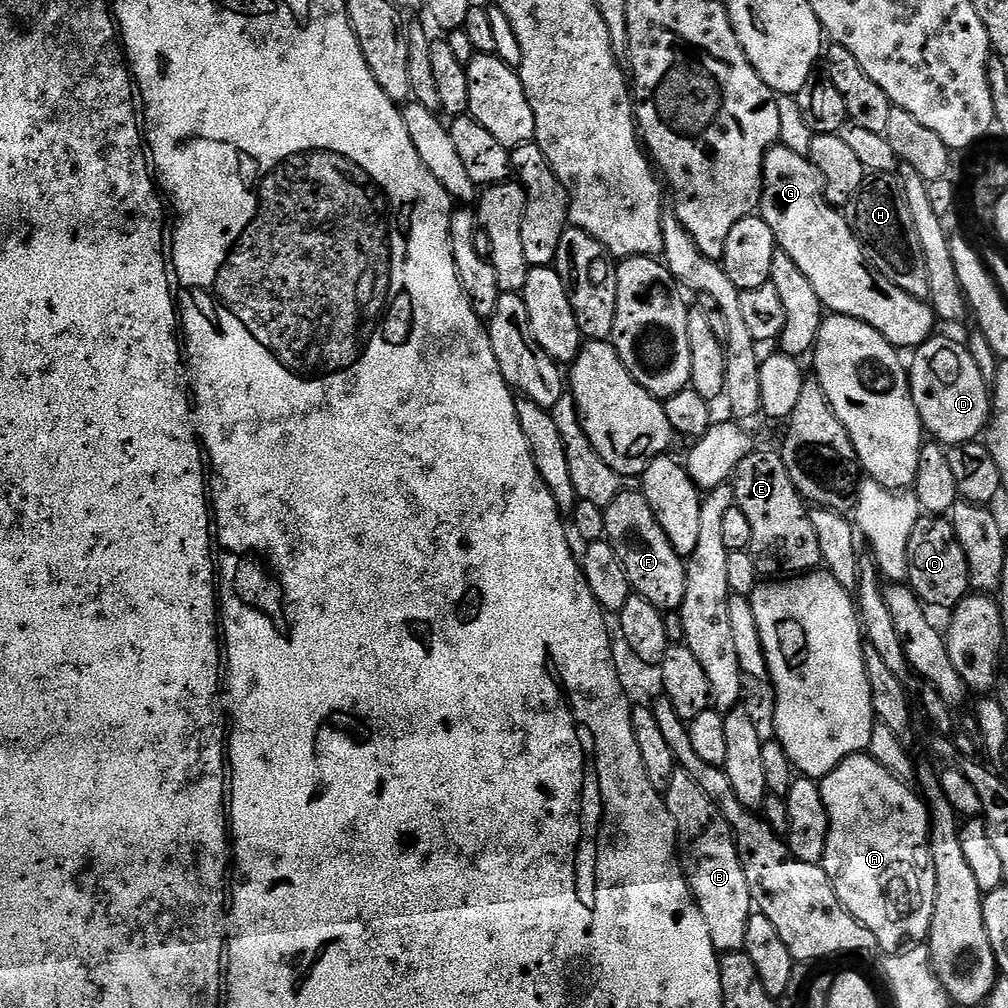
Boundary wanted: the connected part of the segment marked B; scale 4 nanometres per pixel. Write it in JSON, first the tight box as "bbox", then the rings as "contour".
{"bbox":[666,771,754,954],"contour":[[[676,771],[666,793],[666,803],[670,814],[676,819],[680,866],[698,910],[702,910],[702,918],[706,918],[710,942],[714,942],[720,954],[741,951],[746,942],[746,926],[754,914],[754,905],[742,862],[738,858],[732,827],[689,772]]]}

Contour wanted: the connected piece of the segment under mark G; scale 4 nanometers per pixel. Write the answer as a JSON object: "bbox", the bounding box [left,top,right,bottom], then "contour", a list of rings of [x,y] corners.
{"bbox":[758,146,938,350],"contour":[[[777,146],[768,152],[768,157],[764,160],[764,196],[760,199],[758,215],[766,222],[766,226],[770,226],[770,230],[774,230],[779,251],[790,254],[790,258],[798,262],[798,270],[802,270],[802,274],[810,278],[810,286],[814,286],[818,298],[829,313],[849,316],[874,326],[874,330],[878,330],[878,334],[882,334],[882,338],[889,340],[897,350],[919,348],[932,339],[937,331],[938,321],[931,304],[915,300],[913,296],[894,286],[894,282],[874,271],[863,244],[852,231],[851,223],[845,217],[843,220],[836,213],[839,211],[825,200],[822,174],[813,166],[811,159],[803,151],[800,152]]]}

